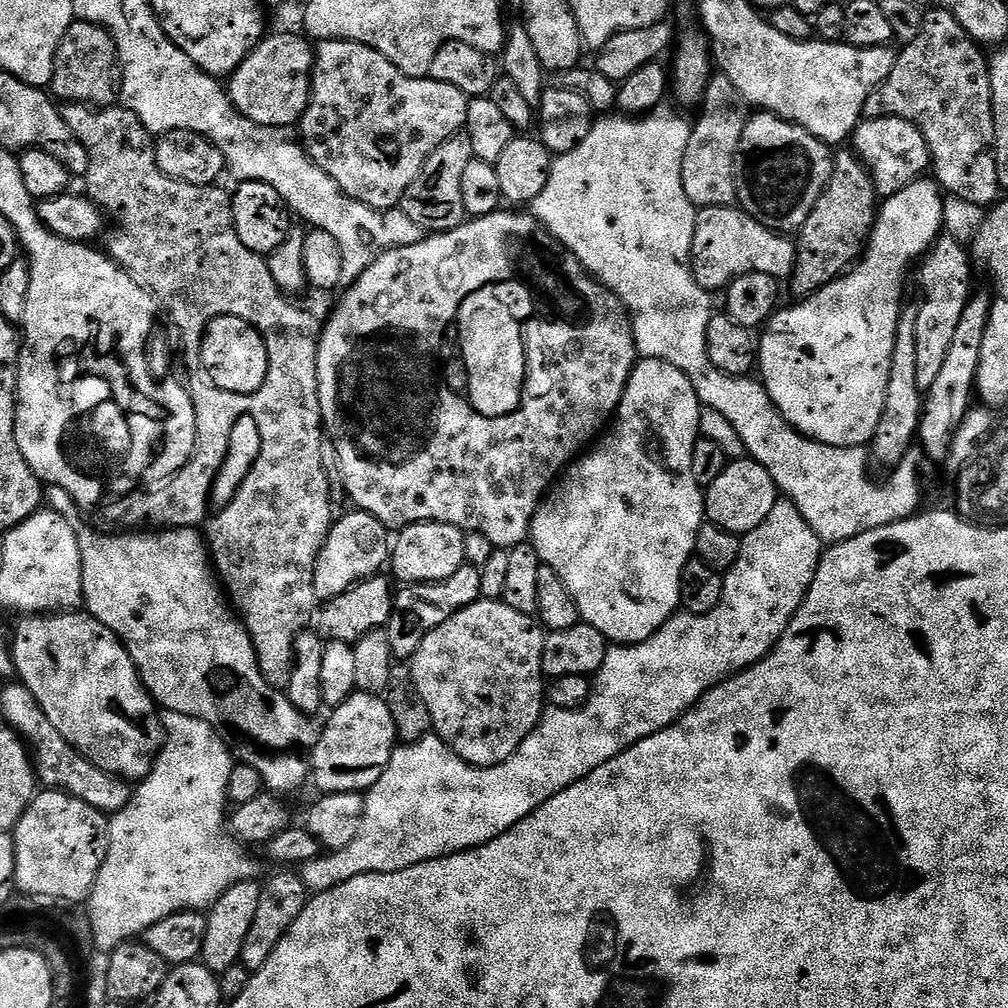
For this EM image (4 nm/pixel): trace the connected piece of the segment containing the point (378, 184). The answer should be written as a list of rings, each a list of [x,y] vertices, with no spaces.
[[[321,40],[315,45],[314,51],[316,67],[312,73],[312,93],[310,102],[304,111],[304,117],[301,118],[298,125],[298,136],[304,145],[305,152],[316,165],[322,170],[326,170],[326,174],[330,174],[330,178],[334,178],[334,182],[338,182],[341,190],[352,200],[357,200],[377,210],[395,209],[400,203],[400,196],[410,186],[410,182],[414,182],[414,178],[418,178],[422,166],[426,166],[426,158],[430,158],[430,154],[434,154],[434,150],[438,150],[438,146],[442,146],[442,142],[446,142],[451,136],[459,136],[465,131],[470,97],[462,94],[462,90],[458,90],[458,86],[446,86],[446,82],[402,74],[402,70],[398,70],[398,66],[394,66],[382,54],[378,54],[378,50],[365,44],[349,40]]]

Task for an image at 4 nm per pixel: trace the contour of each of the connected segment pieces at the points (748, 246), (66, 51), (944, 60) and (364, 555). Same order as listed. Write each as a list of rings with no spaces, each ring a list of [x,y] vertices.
[[[710,206],[699,209],[694,222],[694,242],[692,243],[692,273],[710,294],[727,289],[728,283],[742,274],[750,274],[754,270],[752,264],[752,244],[756,248],[780,248],[785,237],[767,228],[757,227],[752,236],[754,221],[743,208],[733,206]]]
[[[77,19],[56,51],[50,92],[57,101],[110,108],[120,100],[122,77],[114,38],[100,24]]]
[[[947,7],[924,12],[922,28],[914,42],[899,49],[894,70],[870,94],[864,107],[864,116],[869,120],[879,116],[897,116],[914,126],[926,138],[930,157],[930,172],[937,184],[948,196],[957,196],[966,202],[974,202],[987,209],[1001,199],[1002,189],[996,165],[994,129],[992,117],[992,87],[988,73],[989,61],[983,56],[981,45],[958,22],[958,18]]]
[[[345,512],[333,523],[326,542],[314,566],[314,590],[317,601],[332,600],[348,588],[369,580],[381,571],[390,560],[390,532],[378,518],[368,512]]]

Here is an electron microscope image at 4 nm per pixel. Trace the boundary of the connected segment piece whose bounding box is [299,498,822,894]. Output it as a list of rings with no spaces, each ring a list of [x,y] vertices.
[[[777,499],[774,510],[766,514],[762,526],[743,533],[738,562],[734,562],[729,572],[723,573],[722,602],[714,606],[710,614],[695,616],[680,610],[649,640],[641,644],[609,647],[606,662],[592,680],[588,703],[574,710],[545,707],[532,733],[510,758],[506,758],[506,762],[493,768],[467,764],[446,741],[435,734],[413,744],[401,743],[390,758],[390,766],[386,766],[382,778],[378,778],[378,782],[374,782],[374,786],[366,793],[358,838],[354,838],[350,846],[321,854],[299,869],[309,893],[325,892],[334,886],[342,886],[342,882],[350,882],[362,874],[406,870],[415,864],[482,846],[506,834],[514,825],[522,822],[522,818],[554,798],[554,794],[586,778],[586,774],[610,762],[642,738],[650,738],[650,734],[670,727],[711,688],[757,664],[779,642],[798,606],[802,606],[810,590],[810,582],[814,582],[821,555],[822,545],[818,534],[810,530],[810,522],[798,514],[794,502]]]

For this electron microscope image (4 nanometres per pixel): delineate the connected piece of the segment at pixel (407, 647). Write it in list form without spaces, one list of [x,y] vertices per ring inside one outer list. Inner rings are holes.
[[[467,562],[455,574],[450,574],[450,578],[446,578],[442,582],[409,584],[401,587],[395,593],[392,602],[392,617],[386,625],[393,657],[400,662],[411,661],[418,646],[422,646],[422,638],[426,638],[426,634],[430,634],[430,630],[438,630],[438,626],[442,626],[442,622],[446,622],[446,618],[458,614],[458,610],[481,599],[481,590],[480,569]]]

